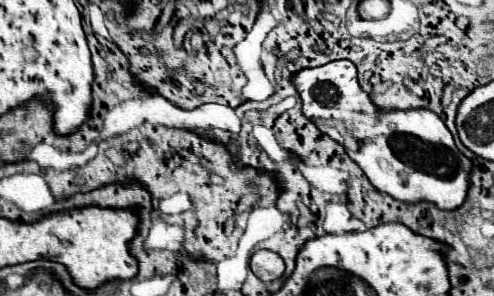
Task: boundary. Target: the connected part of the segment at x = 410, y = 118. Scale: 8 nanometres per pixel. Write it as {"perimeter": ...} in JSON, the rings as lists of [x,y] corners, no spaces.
{"perimeter":[[[348,59],[330,61],[320,67],[304,67],[292,75],[292,85],[296,87],[302,99],[302,113],[314,121],[322,133],[328,133],[340,145],[346,147],[346,153],[352,161],[356,161],[370,183],[388,193],[390,197],[406,203],[416,201],[432,201],[442,209],[456,209],[464,203],[468,191],[468,173],[472,161],[468,161],[454,145],[450,131],[444,121],[426,109],[408,109],[408,111],[378,111],[370,97],[362,91],[356,77],[356,67]]]}

